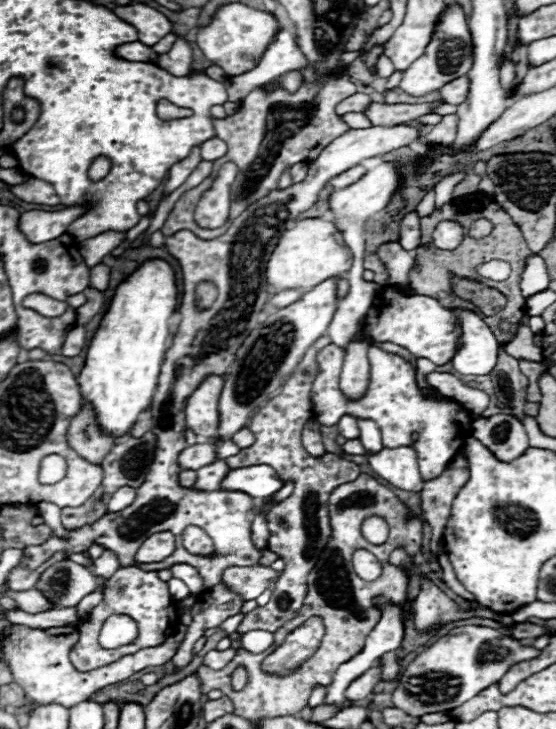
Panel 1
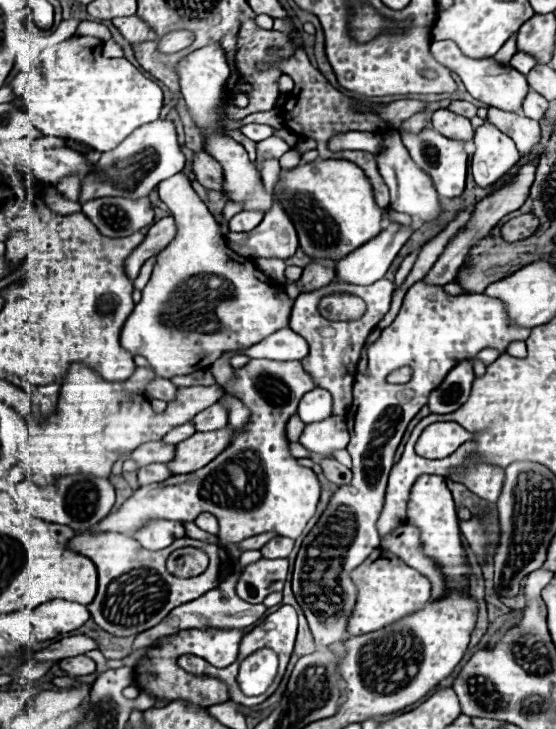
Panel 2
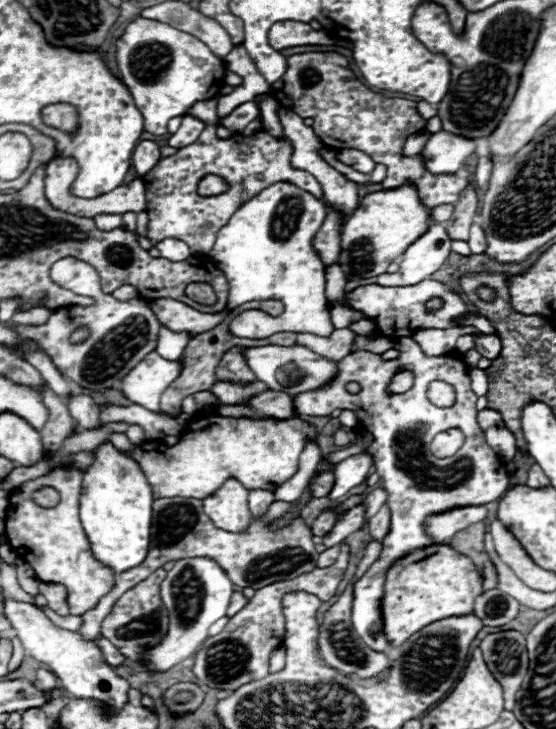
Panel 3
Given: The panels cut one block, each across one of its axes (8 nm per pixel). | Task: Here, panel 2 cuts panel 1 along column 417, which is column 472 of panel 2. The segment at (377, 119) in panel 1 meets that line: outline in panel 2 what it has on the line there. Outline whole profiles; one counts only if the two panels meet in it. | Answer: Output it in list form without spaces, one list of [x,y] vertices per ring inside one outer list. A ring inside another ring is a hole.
[[[454,100],[450,106],[448,106],[452,112],[460,114],[460,116],[466,116],[466,118],[474,118],[476,116],[476,106],[470,104],[470,102],[464,102],[464,100]]]

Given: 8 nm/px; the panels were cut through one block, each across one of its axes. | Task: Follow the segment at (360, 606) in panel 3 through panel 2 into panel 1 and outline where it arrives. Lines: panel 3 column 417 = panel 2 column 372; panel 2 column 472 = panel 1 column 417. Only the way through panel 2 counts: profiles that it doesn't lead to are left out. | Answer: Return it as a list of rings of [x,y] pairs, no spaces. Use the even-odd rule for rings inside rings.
[[[386,286],[384,290],[390,290],[386,294],[380,294],[372,306],[372,312],[368,314],[364,322],[364,332],[370,334],[376,342],[392,342],[408,348],[416,358],[428,358],[436,366],[448,364],[452,360],[452,354],[456,352],[456,340],[460,336],[460,330],[456,328],[454,314],[440,306],[438,300],[430,296],[404,296],[394,292],[394,286]]]

